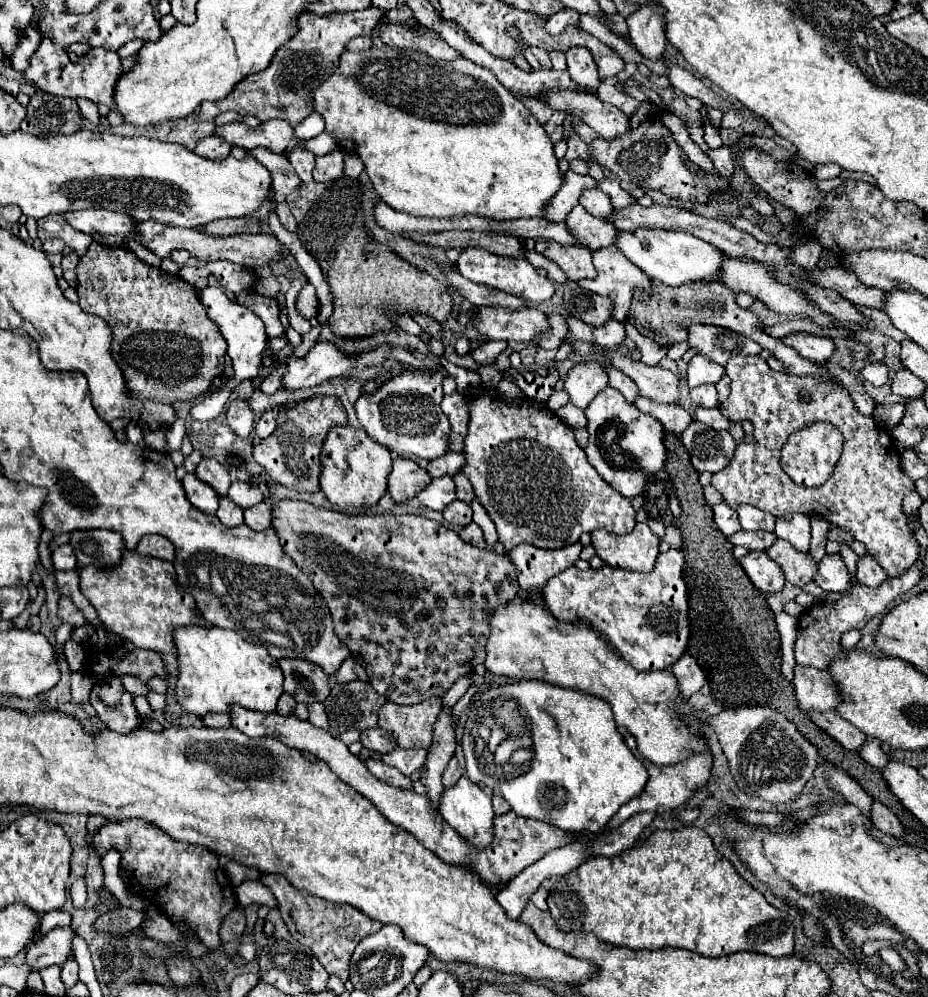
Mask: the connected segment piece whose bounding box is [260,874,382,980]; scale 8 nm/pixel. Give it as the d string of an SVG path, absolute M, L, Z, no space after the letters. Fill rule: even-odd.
M266 874L260 880L262 880L264 886L268 886L274 892L274 896L276 896L276 900L280 904L284 924L288 926L290 934L296 940L300 940L304 946L312 948L312 952L318 956L320 964L326 968L328 974L336 974L342 980L346 980L348 978L348 962L350 962L350 956L352 956L354 948L358 946L358 942L364 936L380 930L382 924L378 920L368 918L366 914L362 914L354 906L332 904L332 902L326 902L322 898L302 894L286 878L282 878L280 874Z

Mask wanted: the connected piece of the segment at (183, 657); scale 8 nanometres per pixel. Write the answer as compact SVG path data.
M178 626L174 630L174 646L178 658L176 700L188 712L204 716L208 712L228 714L230 704L240 704L248 710L276 712L276 702L282 690L282 670L264 646L248 644L234 630L206 626Z

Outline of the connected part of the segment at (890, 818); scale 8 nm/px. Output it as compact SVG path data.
M874 802L872 806L872 822L876 828L880 828L882 832L900 838L904 834L904 828L900 824L900 820L882 804L882 802Z

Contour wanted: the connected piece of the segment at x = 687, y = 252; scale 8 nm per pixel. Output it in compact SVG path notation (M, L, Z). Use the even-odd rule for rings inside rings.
M636 228L634 232L618 232L614 244L616 244L616 248L622 250L622 254L632 264L636 264L648 276L658 278L666 286L682 286L682 284L694 282L694 280L718 280L720 264L724 260L722 252L716 246L712 246L692 234L676 232L676 230Z

